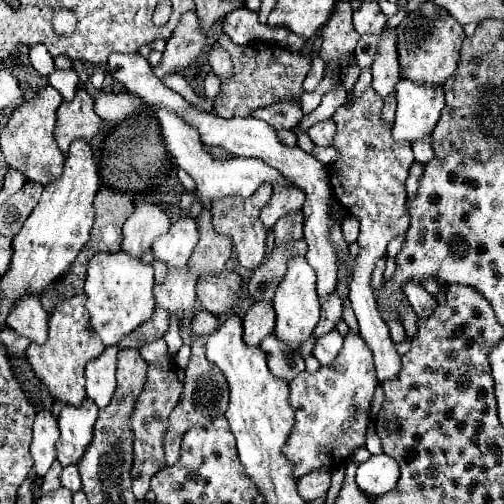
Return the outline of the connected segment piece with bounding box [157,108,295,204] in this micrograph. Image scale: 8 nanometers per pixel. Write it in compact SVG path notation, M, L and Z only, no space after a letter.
M163 108L157 110L159 114L159 124L161 124L161 138L167 148L167 152L175 158L177 166L183 168L197 184L197 196L201 202L209 204L215 202L223 196L241 196L249 198L257 192L261 184L271 184L271 186L295 186L291 180L287 180L279 170L271 168L269 164L263 164L263 160L247 160L247 158L229 158L229 160L215 160L211 154L203 150L203 144L199 144L199 134L195 128L183 126L183 120L175 116L175 112L167 112Z

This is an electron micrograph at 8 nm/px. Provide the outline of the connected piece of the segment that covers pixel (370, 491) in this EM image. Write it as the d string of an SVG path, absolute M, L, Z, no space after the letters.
M387 454L371 456L367 462L361 462L355 474L359 490L371 498L391 492L397 486L397 480L399 480L399 466Z

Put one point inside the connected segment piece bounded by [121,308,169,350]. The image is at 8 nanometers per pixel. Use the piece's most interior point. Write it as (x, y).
(157, 326)

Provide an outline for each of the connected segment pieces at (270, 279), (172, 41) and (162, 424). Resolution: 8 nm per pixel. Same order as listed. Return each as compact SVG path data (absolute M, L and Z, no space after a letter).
M305 240L295 242L291 248L279 248L279 244L277 244L275 250L271 252L271 256L257 270L253 270L253 276L247 286L247 292L251 294L251 298L271 302L279 282L287 274L287 260L291 260L295 256L305 256L305 254L307 254Z
M195 12L183 14L177 24L177 30L167 42L159 66L153 67L153 73L157 78L165 78L169 74L187 70L205 50L205 46L207 46L207 36L199 28L197 14Z
M171 362L167 364L167 368L155 368L149 366L149 374L147 374L147 384L143 388L143 394L139 396L139 404L135 406L133 412L133 432L135 432L135 464L131 470L133 476L133 492L137 496L137 500L147 500L147 492L149 492L149 480L163 468L163 440L165 440L165 432L169 426L169 414L175 408L179 394L181 394L181 384L177 382L177 366Z

